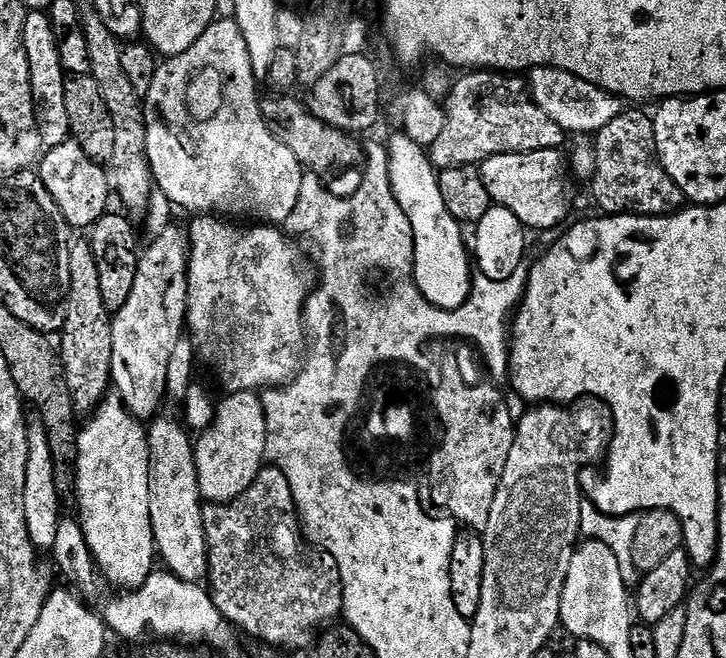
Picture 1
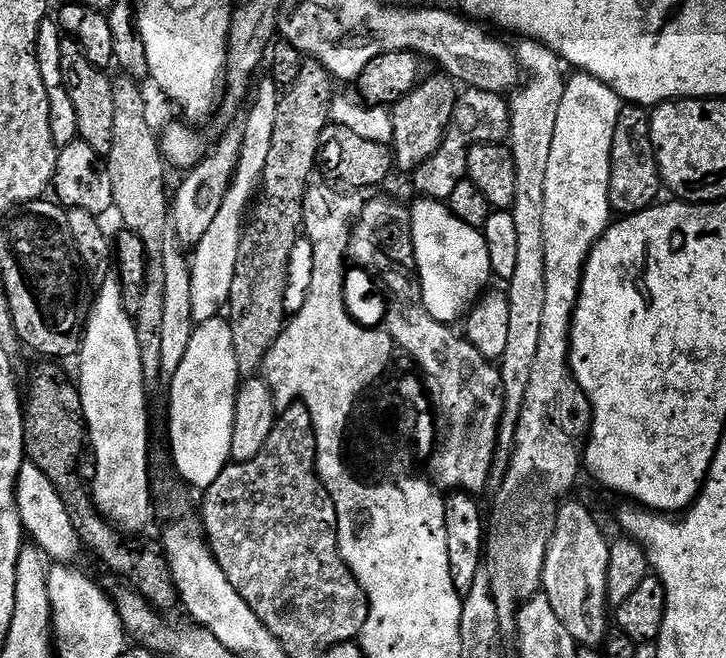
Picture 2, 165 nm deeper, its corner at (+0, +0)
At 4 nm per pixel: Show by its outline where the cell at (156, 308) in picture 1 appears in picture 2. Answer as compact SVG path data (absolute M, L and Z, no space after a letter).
M232 132L232 136L221 135L216 149L209 151L204 159L187 173L188 176L176 188L176 194L170 200L170 222L174 227L174 235L185 246L194 246L202 242L202 234L214 226L214 218L222 206L222 198L226 198L228 187L232 181L232 173L240 157L240 136Z

